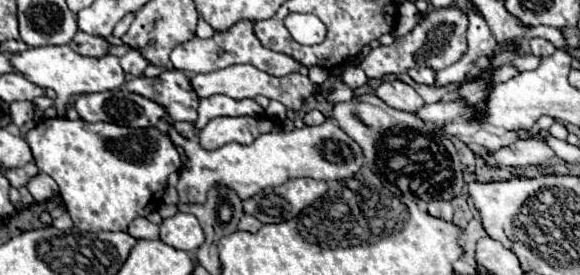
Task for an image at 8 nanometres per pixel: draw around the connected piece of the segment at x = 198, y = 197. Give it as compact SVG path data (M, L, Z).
M327 119L319 127L305 127L305 129L295 129L291 133L265 133L257 137L251 145L239 145L239 143L227 143L215 151L205 151L199 147L197 141L183 139L173 126L169 127L169 136L174 144L185 145L185 155L181 157L181 167L179 167L179 183L177 183L177 193L179 193L179 203L177 205L167 205L161 209L161 217L175 215L179 211L181 203L202 204L207 199L207 191L213 187L229 187L239 193L243 201L247 197L253 197L265 187L275 187L283 185L289 179L295 177L313 177L313 179L323 179L323 181L333 181L333 179L347 179L359 173L363 165L363 153L361 147L347 137L333 119Z

